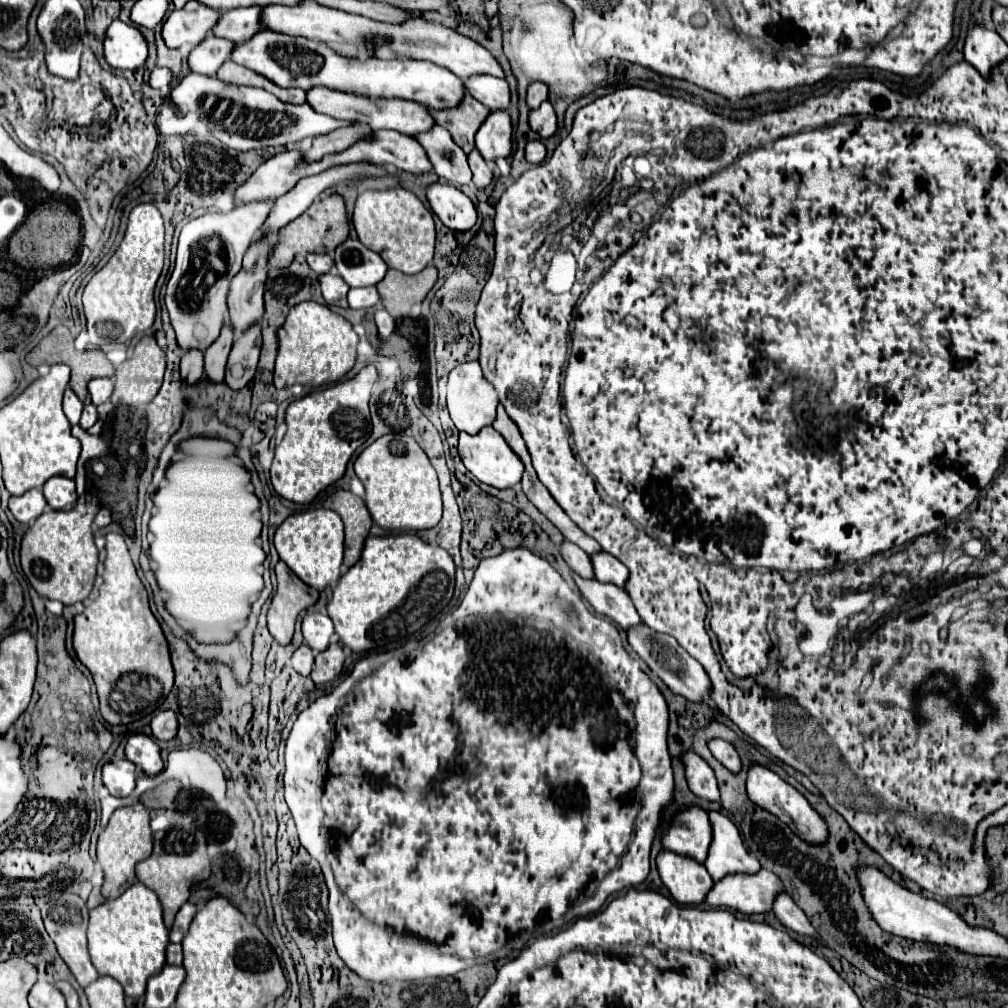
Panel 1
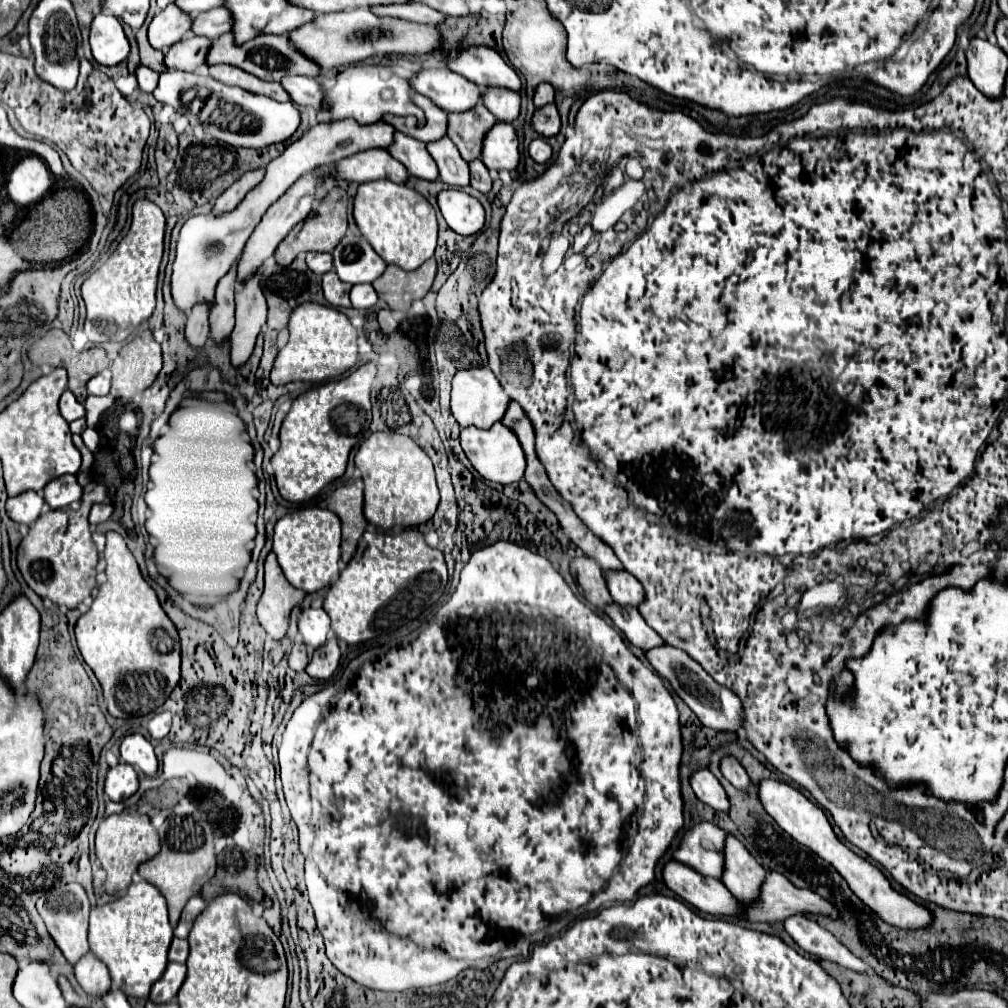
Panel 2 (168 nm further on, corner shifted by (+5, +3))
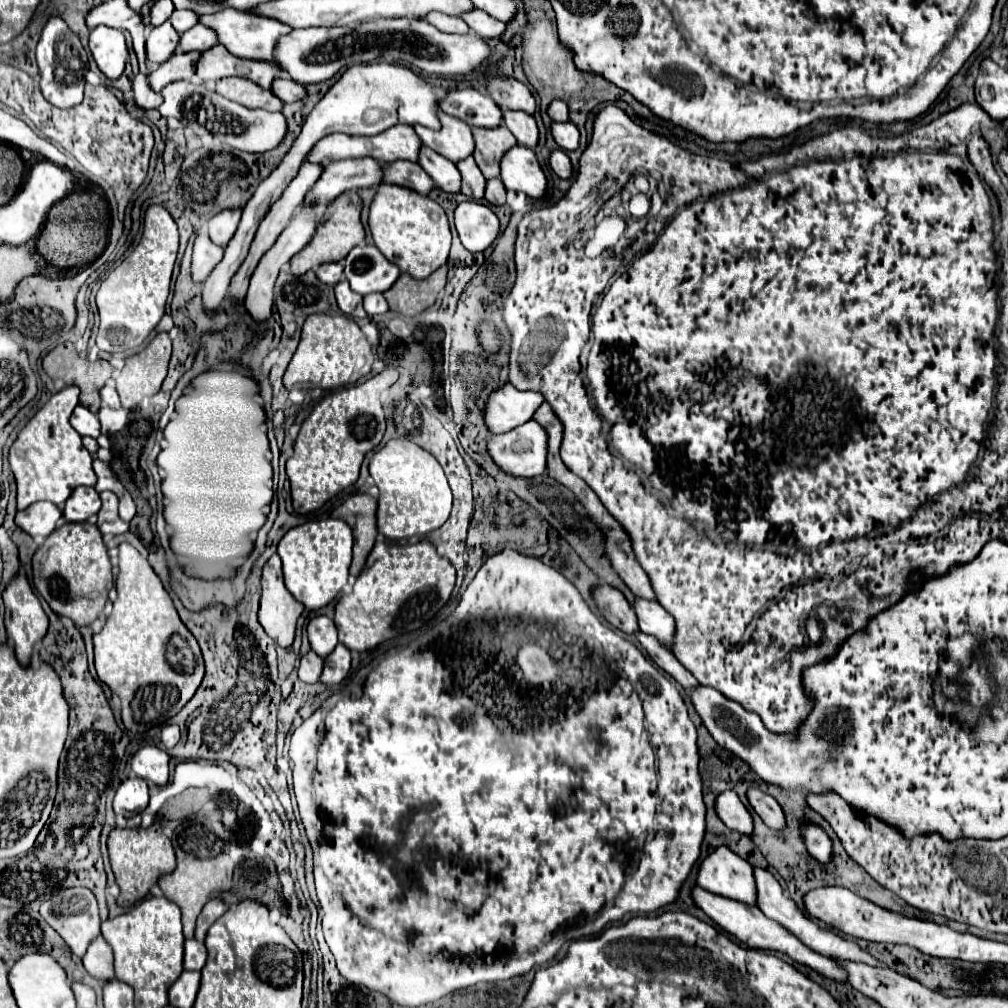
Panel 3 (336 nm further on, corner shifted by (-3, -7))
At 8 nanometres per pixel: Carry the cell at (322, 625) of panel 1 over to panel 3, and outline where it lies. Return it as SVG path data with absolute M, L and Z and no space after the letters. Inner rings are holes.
M315 616L307 624L307 634L311 648L321 656L327 658L327 654L337 646L337 628L331 618L327 616Z

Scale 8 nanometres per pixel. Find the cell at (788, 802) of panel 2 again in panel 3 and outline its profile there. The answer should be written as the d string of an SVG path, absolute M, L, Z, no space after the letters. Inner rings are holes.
M805 820L801 826L799 826L801 834L803 834L803 842L805 842L805 848L809 850L809 854L813 858L817 858L817 862L825 864L833 858L833 840L827 836L827 832L811 822L811 820Z

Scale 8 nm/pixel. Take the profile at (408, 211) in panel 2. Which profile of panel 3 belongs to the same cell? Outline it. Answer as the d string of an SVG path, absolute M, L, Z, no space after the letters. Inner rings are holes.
M379 184L367 222L375 246L385 254L385 258L389 258L389 262L399 266L401 272L407 272L413 278L427 278L447 262L451 248L449 222L445 210L429 196L393 184Z

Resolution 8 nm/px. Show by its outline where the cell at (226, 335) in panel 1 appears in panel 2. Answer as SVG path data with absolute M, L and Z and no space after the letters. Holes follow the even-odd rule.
M233 264L233 268L219 280L217 290L215 290L215 302L211 306L211 338L217 342L223 342L225 338L229 338L233 324L235 324L235 302L233 302L233 294L235 294L235 278L237 278L237 266Z

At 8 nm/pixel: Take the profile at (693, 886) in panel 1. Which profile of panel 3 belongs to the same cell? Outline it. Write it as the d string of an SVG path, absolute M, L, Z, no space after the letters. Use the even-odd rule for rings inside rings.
M693 886L691 890L691 898L695 902L695 906L699 906L717 926L721 926L725 932L733 934L739 942L743 942L745 946L749 948L765 948L765 950L777 950L777 952L785 952L789 954L795 962L799 964L805 964L813 970L817 970L819 974L831 978L831 980L837 980L837 982L847 982L847 974L843 968L839 968L835 962L831 962L829 958L817 954L815 950L807 948L805 944L801 944L791 932L787 932L783 926L779 926L777 922L769 920L757 906L749 906L749 904L741 904L737 900L731 900L731 898L725 898L725 896L717 896L717 894L711 894L707 890L703 890L701 886Z

